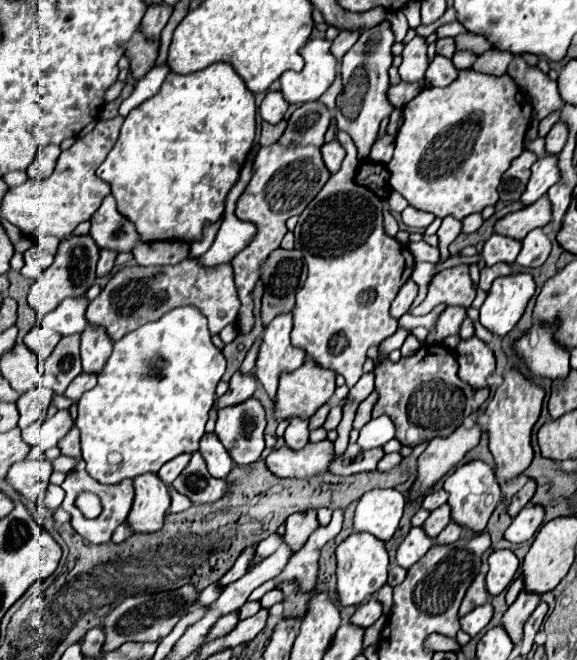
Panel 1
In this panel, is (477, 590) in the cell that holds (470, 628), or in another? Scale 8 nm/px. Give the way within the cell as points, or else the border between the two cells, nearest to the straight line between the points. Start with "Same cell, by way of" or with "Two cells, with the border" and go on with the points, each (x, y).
Two cells, with the border (460, 619), (463, 618), (463, 616), (469, 615), (469, 612), (472, 612), (479, 606), (484, 606), (485, 604), (490, 603)

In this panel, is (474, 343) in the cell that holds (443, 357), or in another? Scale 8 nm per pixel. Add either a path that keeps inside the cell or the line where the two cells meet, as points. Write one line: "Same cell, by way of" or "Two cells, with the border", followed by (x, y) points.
Two cells, with the border (454, 351), (454, 355), (456, 355), (459, 363), (458, 375), (460, 376), (460, 379), (462, 381), (465, 381), (474, 390), (488, 388)

